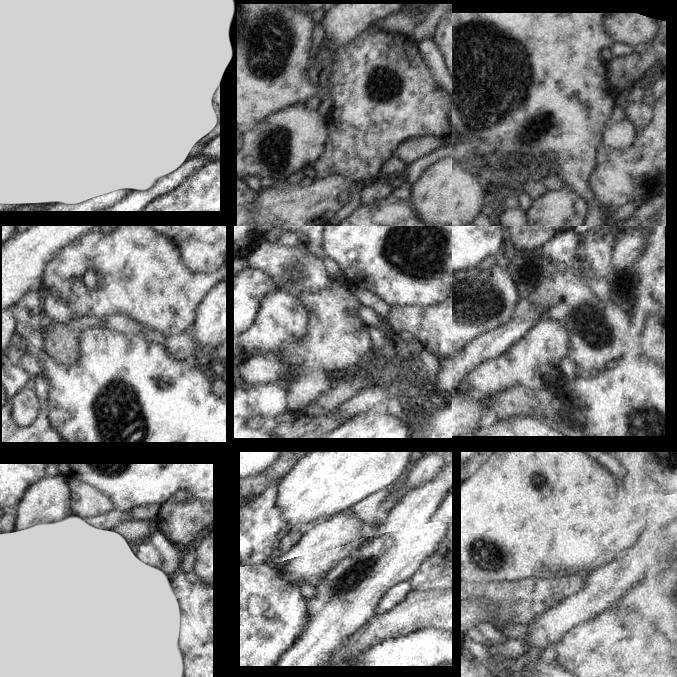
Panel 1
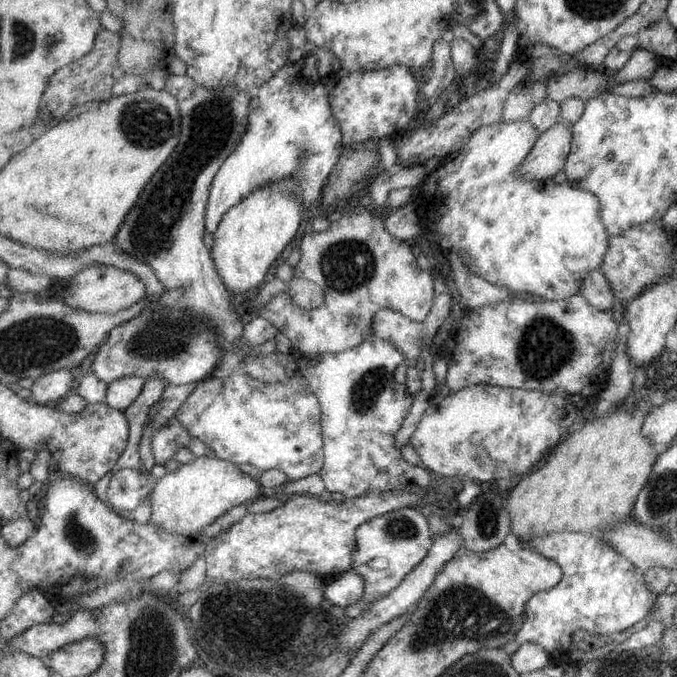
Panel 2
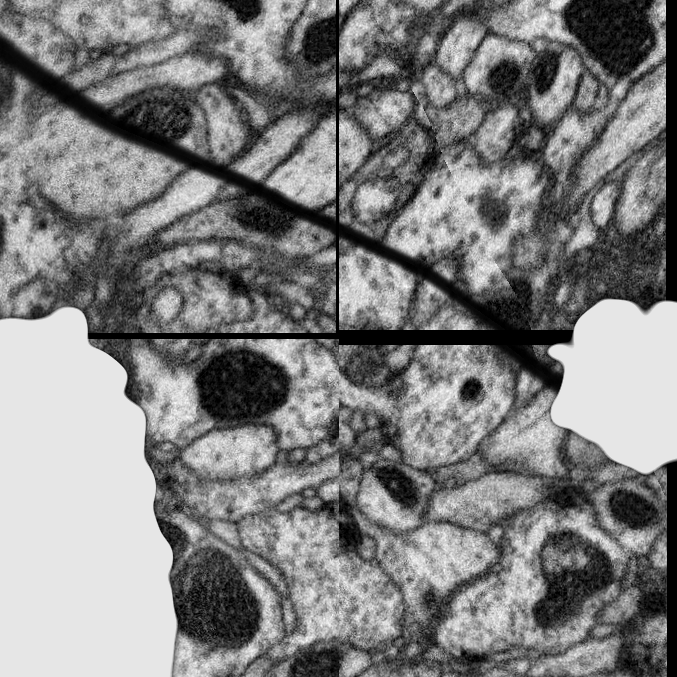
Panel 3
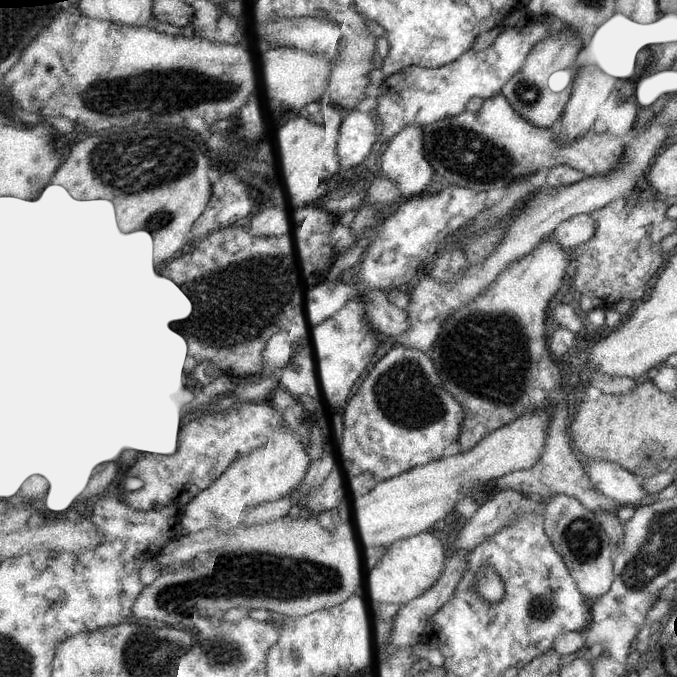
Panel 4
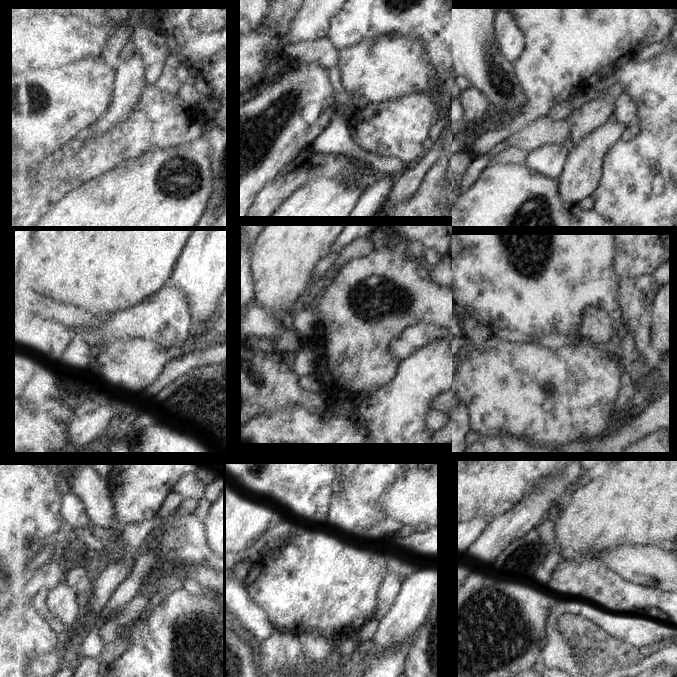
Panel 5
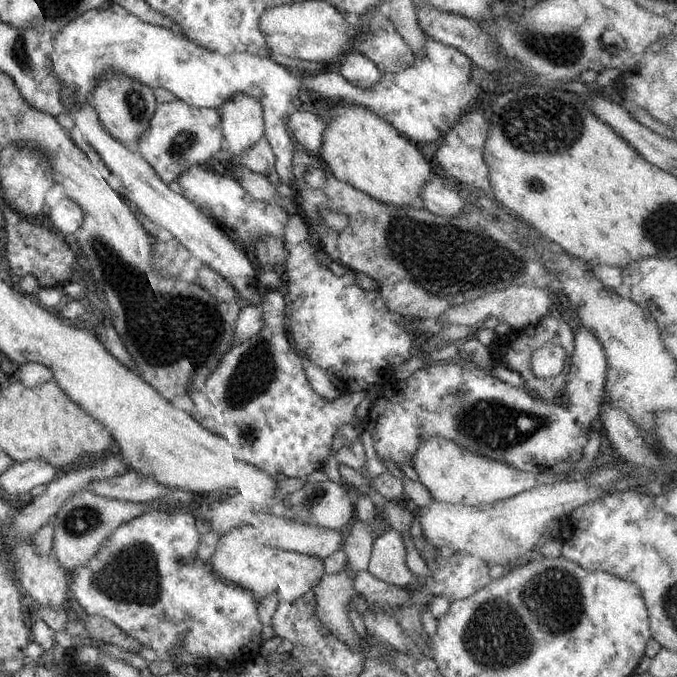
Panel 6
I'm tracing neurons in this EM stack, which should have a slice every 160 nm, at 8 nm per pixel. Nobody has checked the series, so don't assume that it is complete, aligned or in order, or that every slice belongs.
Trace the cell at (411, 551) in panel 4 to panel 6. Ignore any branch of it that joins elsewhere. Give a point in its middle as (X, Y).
(258, 560)

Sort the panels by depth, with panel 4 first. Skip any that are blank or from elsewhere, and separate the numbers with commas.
4, 6, 3, 1, 5, 2

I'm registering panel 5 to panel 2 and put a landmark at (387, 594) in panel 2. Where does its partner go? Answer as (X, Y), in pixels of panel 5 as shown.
(407, 617)

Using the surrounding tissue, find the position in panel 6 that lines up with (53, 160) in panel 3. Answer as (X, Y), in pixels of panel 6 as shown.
(668, 226)

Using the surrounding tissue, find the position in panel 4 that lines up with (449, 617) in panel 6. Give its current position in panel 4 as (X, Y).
(270, 634)

